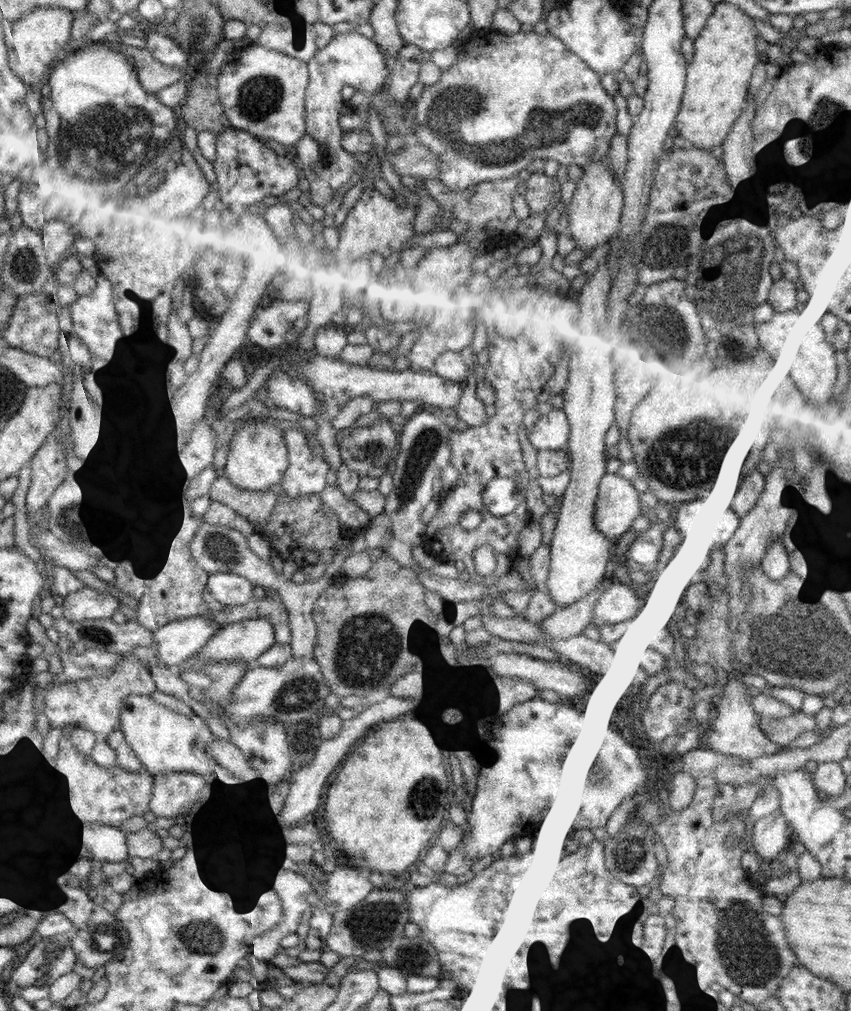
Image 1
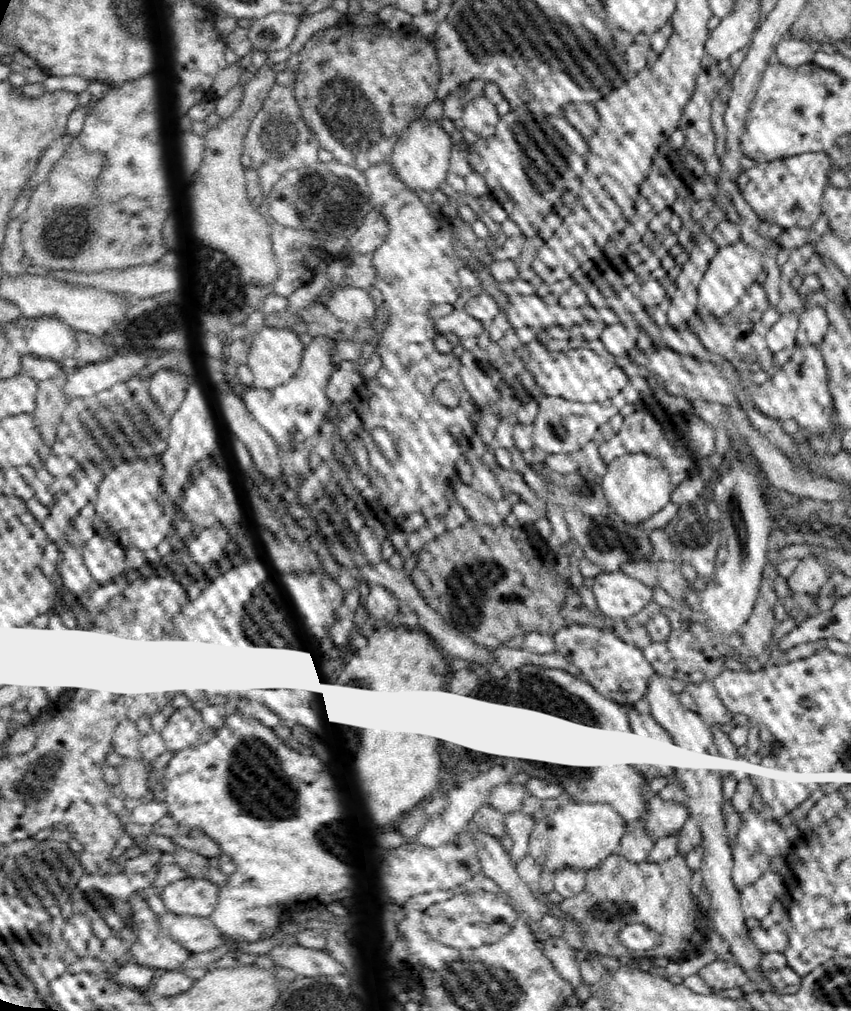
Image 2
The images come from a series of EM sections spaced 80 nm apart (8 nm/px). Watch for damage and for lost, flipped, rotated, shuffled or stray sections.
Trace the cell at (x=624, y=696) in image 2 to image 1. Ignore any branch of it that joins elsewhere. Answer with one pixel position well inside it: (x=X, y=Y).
(x=244, y=641)

